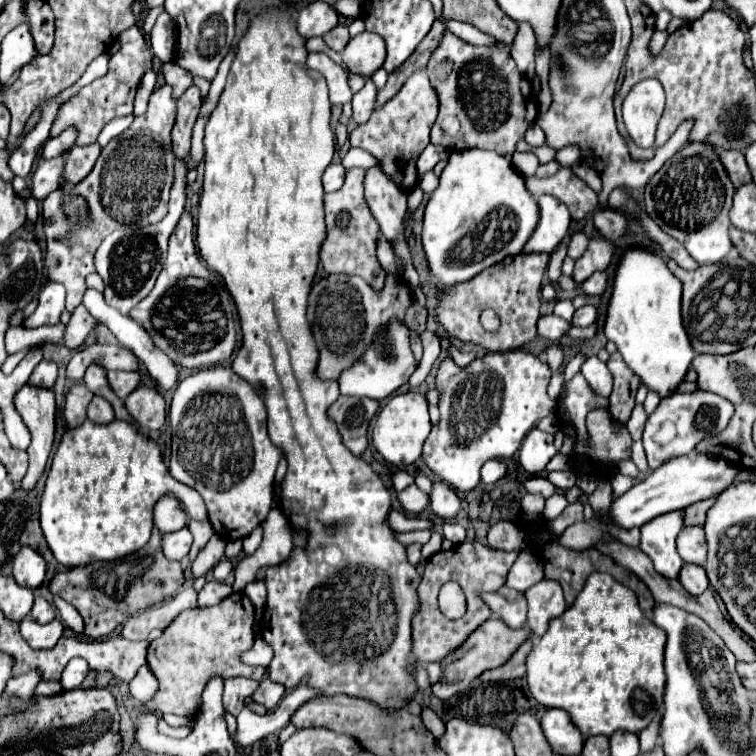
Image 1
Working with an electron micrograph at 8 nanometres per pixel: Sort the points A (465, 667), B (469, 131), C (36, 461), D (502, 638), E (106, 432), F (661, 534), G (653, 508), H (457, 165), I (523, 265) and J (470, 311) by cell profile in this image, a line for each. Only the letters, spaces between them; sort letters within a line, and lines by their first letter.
A D
B
C
E
F
G
H
I J

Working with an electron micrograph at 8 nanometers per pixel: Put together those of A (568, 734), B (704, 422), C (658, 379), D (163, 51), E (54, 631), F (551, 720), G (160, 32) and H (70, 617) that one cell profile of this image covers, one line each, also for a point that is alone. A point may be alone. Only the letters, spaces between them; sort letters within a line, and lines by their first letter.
A F
B
C
D G
E
H

